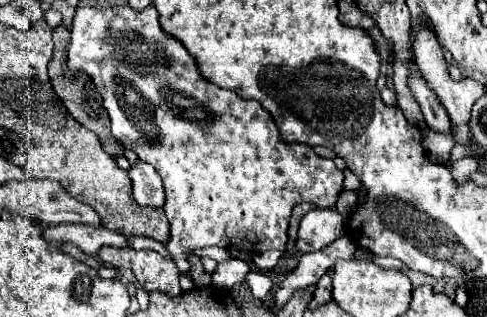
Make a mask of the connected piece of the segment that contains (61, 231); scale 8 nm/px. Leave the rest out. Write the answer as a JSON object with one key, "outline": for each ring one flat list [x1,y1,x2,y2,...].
{"outline":[[58,225,58,227,50,227,46,237,56,239,56,241,66,239,66,241,74,243,86,255,94,255,102,245,126,247,124,237,115,231,106,229,106,227,90,227,90,225,66,227,66,225]]}

